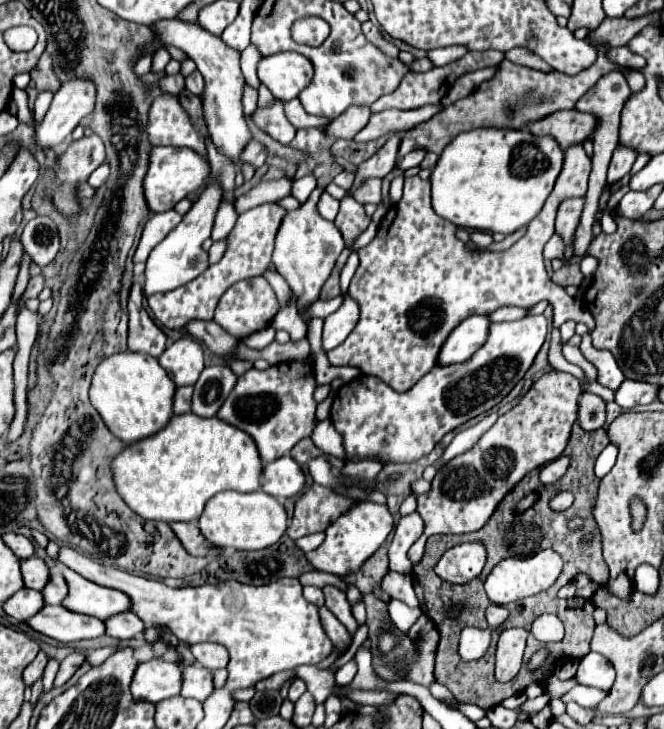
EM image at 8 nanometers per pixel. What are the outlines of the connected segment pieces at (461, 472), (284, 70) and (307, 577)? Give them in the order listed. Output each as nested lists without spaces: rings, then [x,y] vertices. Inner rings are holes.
[[[561,371],[545,373],[495,425],[463,455],[445,463],[431,481],[431,489],[417,495],[417,513],[425,523],[423,535],[409,549],[409,559],[419,563],[425,541],[431,535],[466,534],[481,529],[493,515],[499,501],[529,471],[543,467],[565,451],[571,427],[577,421],[577,399],[581,385],[575,377]],[[477,473],[477,477],[475,477]]]
[[[285,51],[263,57],[259,61],[257,75],[275,99],[291,101],[311,83],[313,65],[307,57],[293,51]]]
[[[309,571],[309,573],[303,573],[299,577],[301,585],[315,585],[319,589],[323,589],[325,585],[333,585],[333,587],[339,587],[341,591],[347,591],[347,583],[337,577],[337,575],[331,575],[331,573],[321,573],[321,571]]]

